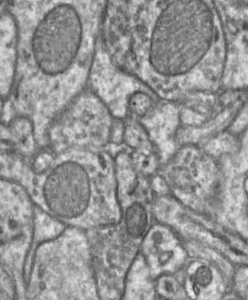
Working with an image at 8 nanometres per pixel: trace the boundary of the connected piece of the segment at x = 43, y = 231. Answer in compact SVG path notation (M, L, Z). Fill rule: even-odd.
M33 206L33 239L24 263L24 280L28 284L31 278L33 260L37 247L49 240L57 238L67 227L66 224L50 216L39 206Z

